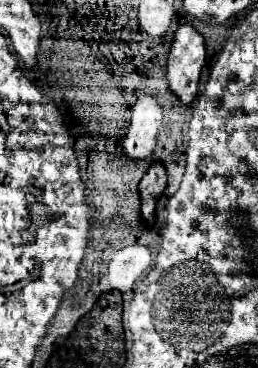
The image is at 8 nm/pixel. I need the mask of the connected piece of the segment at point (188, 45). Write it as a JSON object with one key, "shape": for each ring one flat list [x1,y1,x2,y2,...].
{"shape":[[192,23,180,25,172,41,166,77,170,91,174,91,184,103,192,103,198,93,198,79,204,61,206,43,200,31]]}

